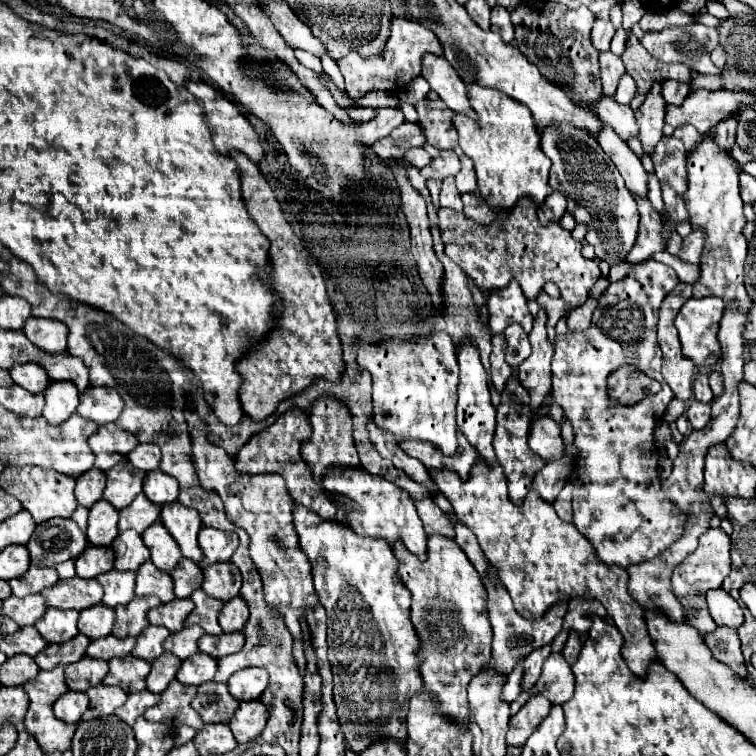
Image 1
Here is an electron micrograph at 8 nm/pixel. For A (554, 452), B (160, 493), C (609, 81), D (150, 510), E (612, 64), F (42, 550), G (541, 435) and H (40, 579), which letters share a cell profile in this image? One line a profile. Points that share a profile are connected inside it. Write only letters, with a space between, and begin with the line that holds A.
A G
B
C E
D
F
H

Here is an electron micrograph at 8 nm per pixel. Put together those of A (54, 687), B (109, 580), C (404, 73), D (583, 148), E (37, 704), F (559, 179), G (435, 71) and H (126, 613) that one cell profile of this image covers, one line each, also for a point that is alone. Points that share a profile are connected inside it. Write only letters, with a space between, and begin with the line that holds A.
A E
B
C
D F
G
H

